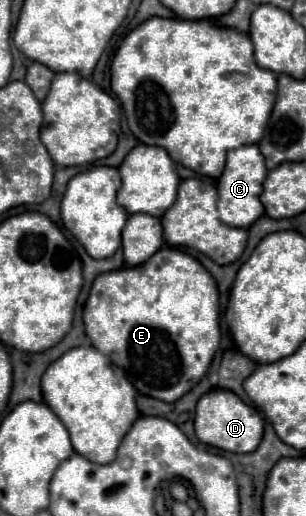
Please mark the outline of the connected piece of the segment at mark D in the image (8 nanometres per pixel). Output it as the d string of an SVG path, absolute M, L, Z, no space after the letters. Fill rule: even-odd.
M212 388L210 392L202 394L196 404L194 428L200 442L216 446L220 450L242 454L242 452L254 452L256 446L260 444L260 438L264 432L264 418L254 408L246 406L232 390Z

